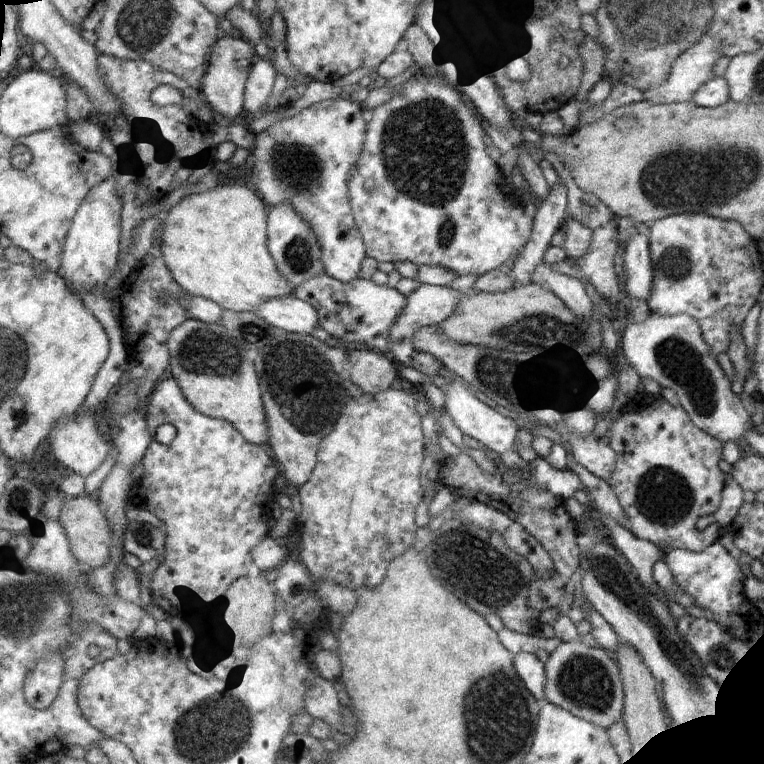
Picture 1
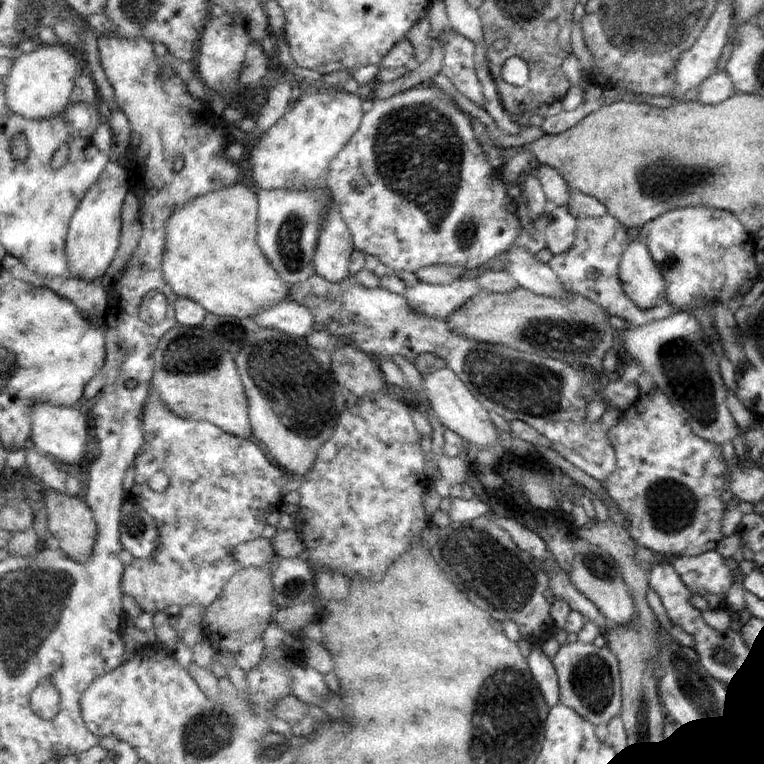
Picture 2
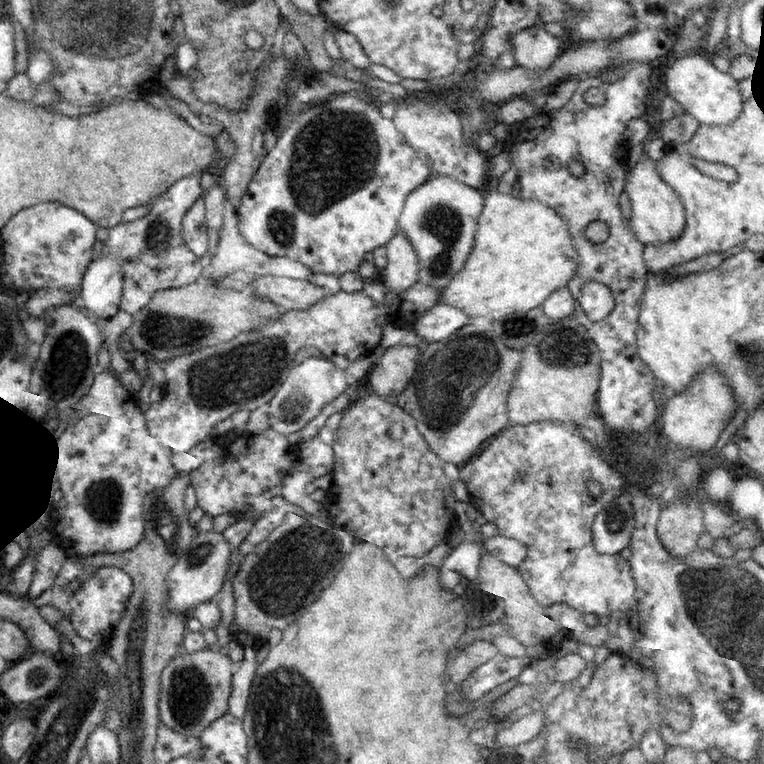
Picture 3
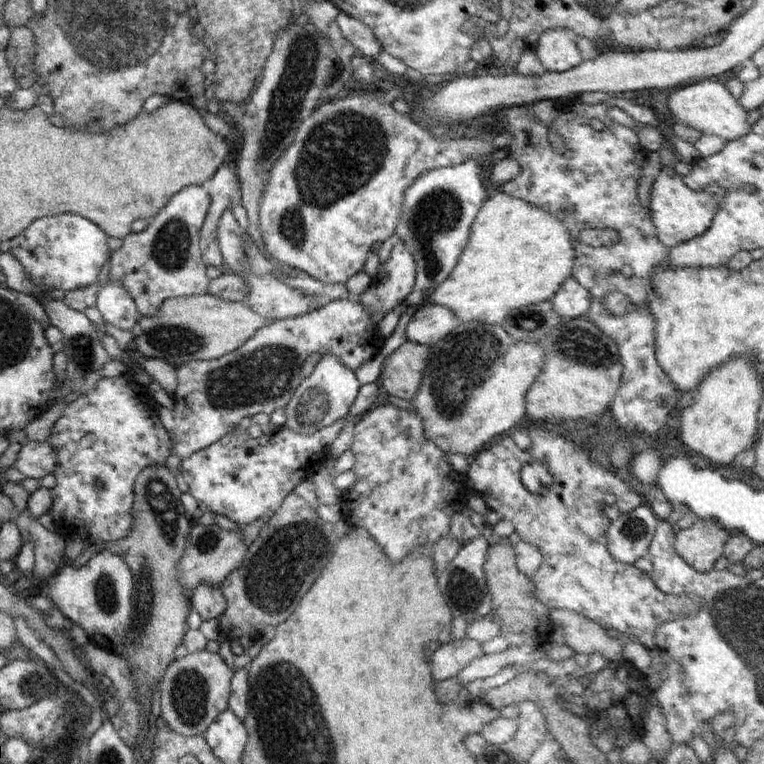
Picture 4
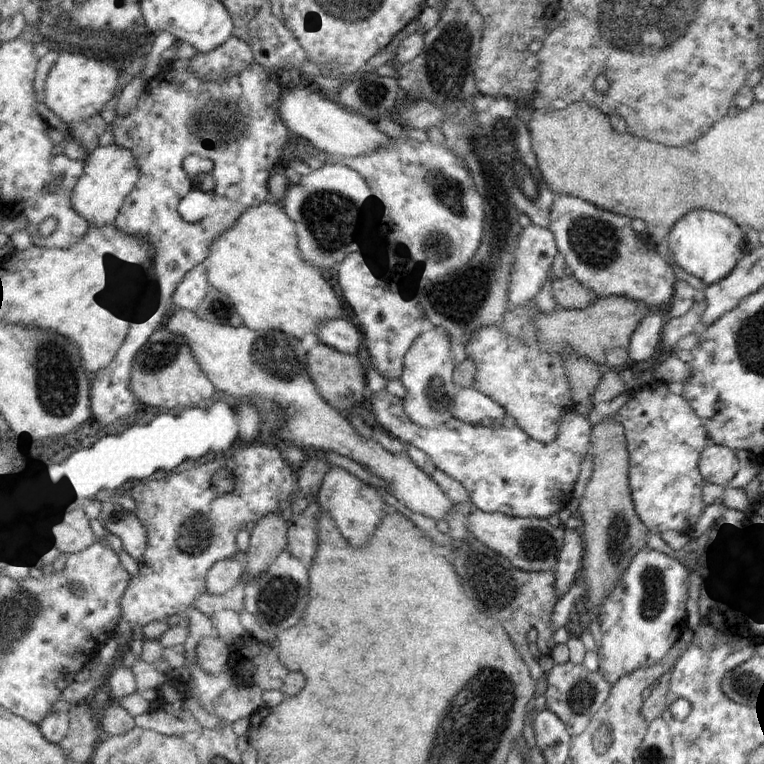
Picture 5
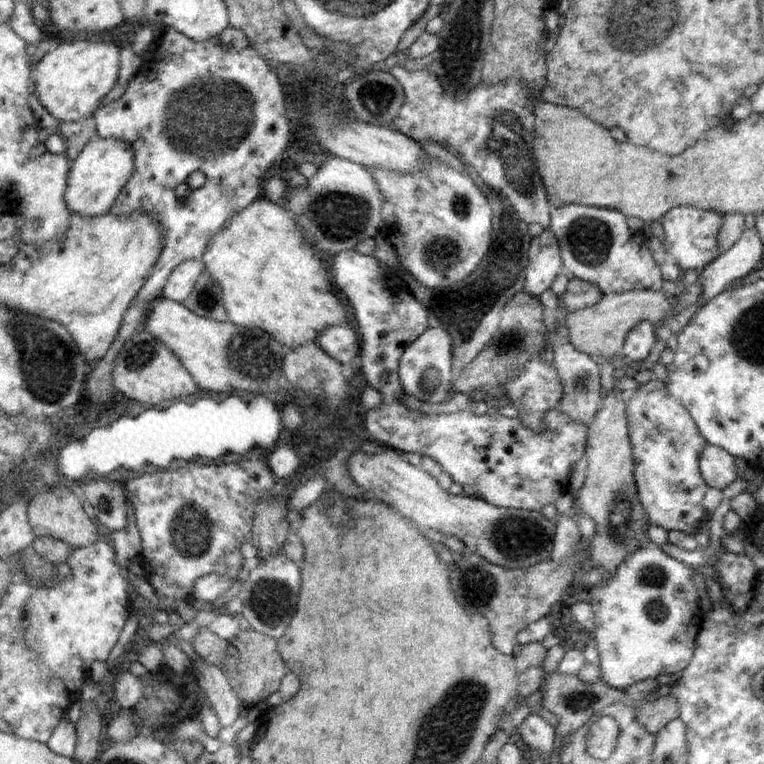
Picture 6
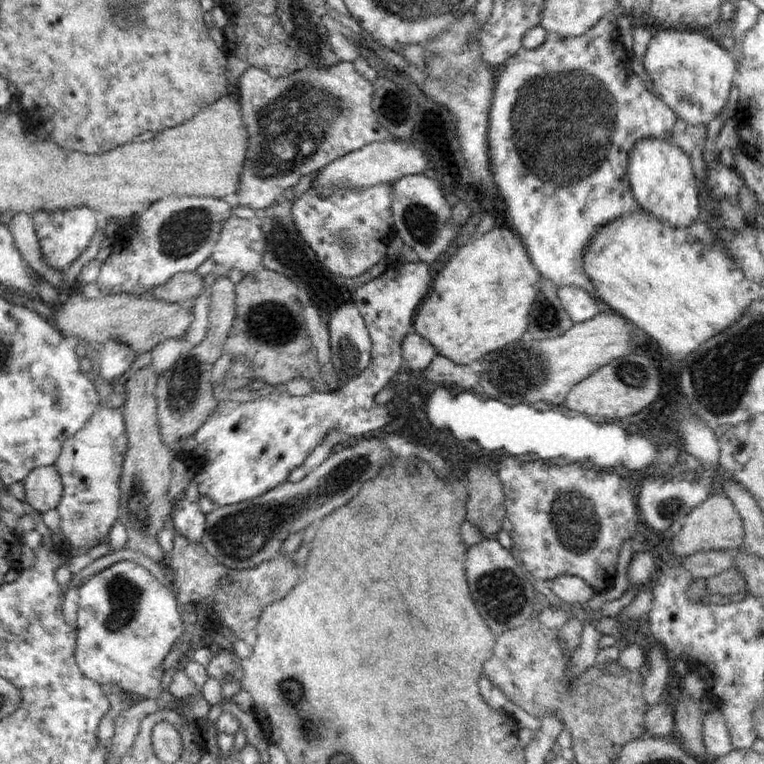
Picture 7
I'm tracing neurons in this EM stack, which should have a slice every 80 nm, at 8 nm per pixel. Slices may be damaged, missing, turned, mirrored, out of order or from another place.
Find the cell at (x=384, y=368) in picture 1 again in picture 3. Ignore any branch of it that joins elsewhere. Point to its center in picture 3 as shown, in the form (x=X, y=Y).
(x=390, y=374)

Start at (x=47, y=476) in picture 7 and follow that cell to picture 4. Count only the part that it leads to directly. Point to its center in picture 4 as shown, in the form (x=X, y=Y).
(x=36, y=459)

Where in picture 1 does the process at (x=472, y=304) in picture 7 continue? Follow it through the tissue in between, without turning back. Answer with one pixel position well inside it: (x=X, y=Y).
(x=214, y=242)

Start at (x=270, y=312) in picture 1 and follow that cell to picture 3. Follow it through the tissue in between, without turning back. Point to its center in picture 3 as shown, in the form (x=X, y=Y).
(x=436, y=324)

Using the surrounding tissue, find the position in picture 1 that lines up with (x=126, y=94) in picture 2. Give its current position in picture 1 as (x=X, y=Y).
(x=125, y=110)

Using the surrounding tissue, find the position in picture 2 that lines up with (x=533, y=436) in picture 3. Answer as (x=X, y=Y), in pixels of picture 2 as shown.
(x=213, y=439)

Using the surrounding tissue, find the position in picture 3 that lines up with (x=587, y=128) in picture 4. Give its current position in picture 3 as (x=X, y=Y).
(x=571, y=117)

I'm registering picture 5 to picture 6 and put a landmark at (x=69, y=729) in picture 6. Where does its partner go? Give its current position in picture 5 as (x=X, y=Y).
(x=60, y=709)

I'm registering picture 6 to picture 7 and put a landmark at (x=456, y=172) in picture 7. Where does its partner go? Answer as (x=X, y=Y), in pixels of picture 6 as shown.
(x=313, y=157)

